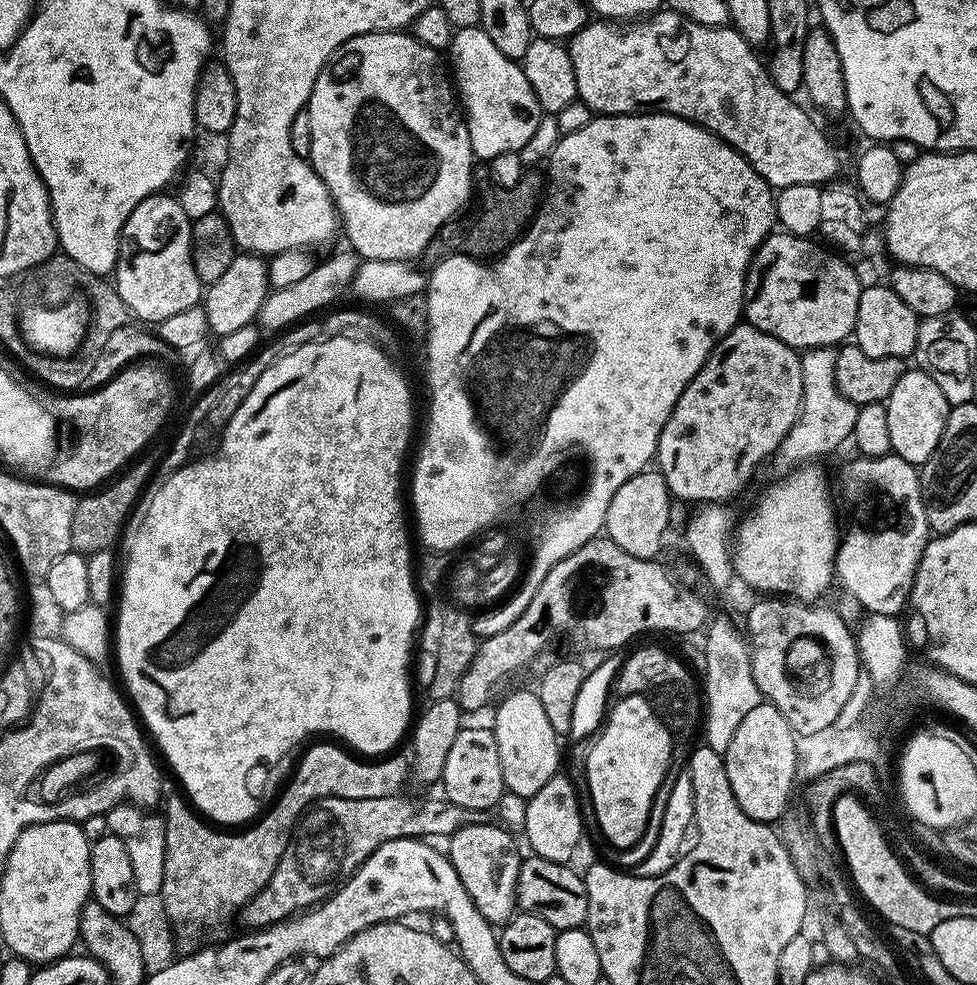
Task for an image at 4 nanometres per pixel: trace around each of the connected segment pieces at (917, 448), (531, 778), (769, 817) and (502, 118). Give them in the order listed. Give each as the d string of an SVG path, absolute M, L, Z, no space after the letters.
M906 370L902 378L898 378L894 390L890 390L886 403L892 452L906 462L917 466L924 465L934 454L942 438L942 430L946 430L946 418L950 407L946 402L946 394L942 394L938 382L934 382L930 374L919 370Z
M535 690L512 692L502 700L495 705L494 731L498 742L498 762L502 762L504 786L507 791L527 798L538 794L538 790L542 790L542 786L546 786L546 782L550 782L550 778L561 771L561 741L554 734L554 726L550 726Z
M761 702L742 718L742 726L734 730L734 738L730 746L723 752L726 778L730 778L730 790L734 790L734 798L738 798L738 806L750 814L750 818L765 822L776 822L776 819L788 808L788 799L792 796L792 783L797 783L796 777L796 738L797 735L782 718L782 714L773 704Z
M461 28L451 37L450 72L454 77L454 87L458 93L458 99L462 105L462 111L468 121L468 133L470 134L470 146L473 157L477 161L490 162L498 154L507 152L519 152L526 142L538 130L538 122L542 115L542 109L530 82L526 82L526 74L523 67L517 61L506 58L494 42L484 33L483 28Z

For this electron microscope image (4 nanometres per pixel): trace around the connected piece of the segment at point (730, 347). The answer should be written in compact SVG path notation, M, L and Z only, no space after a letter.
M735 324L716 344L716 349L686 386L682 398L674 406L662 434L654 457L663 474L668 491L677 500L692 506L718 504L731 501L752 480L756 467L767 456L775 457L780 443L800 419L802 406L801 353L786 346L778 338L758 330L753 324Z

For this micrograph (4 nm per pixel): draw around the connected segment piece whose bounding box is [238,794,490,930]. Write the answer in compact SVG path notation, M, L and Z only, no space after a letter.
M397 794L386 798L342 798L341 796L322 796L319 800L304 809L304 815L295 821L288 837L286 850L282 850L282 858L278 858L278 866L274 866L274 874L263 890L254 894L249 904L244 905L238 913L238 919L248 930L268 928L272 924L281 924L297 914L325 901L357 868L363 864L364 859L378 846L403 836L413 838L433 838L444 836L451 838L458 830L471 824L489 823L488 812L470 810L466 806L449 804L443 799L415 800L412 796Z

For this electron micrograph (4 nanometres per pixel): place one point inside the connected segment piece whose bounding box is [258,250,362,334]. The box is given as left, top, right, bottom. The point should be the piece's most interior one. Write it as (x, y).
(285, 307)

